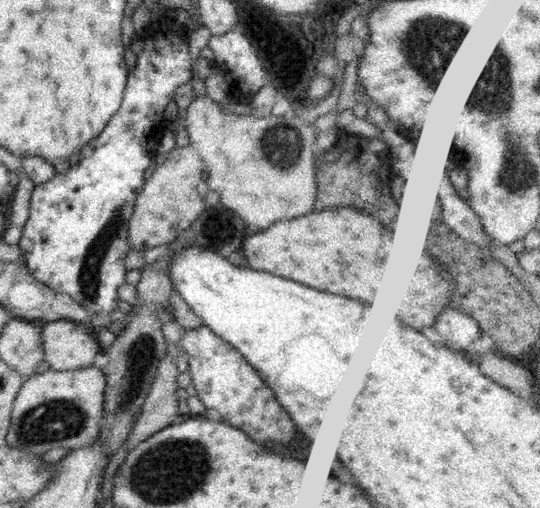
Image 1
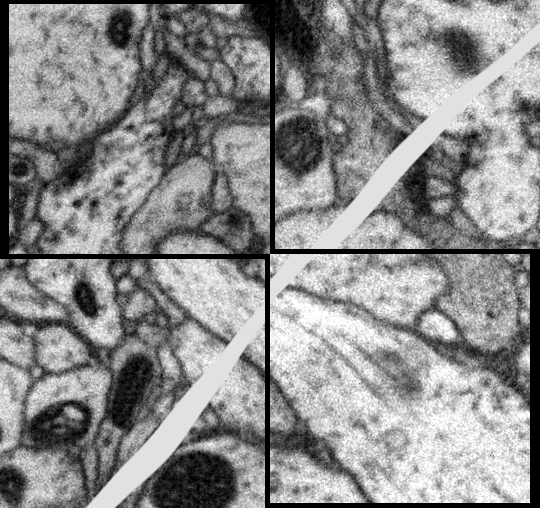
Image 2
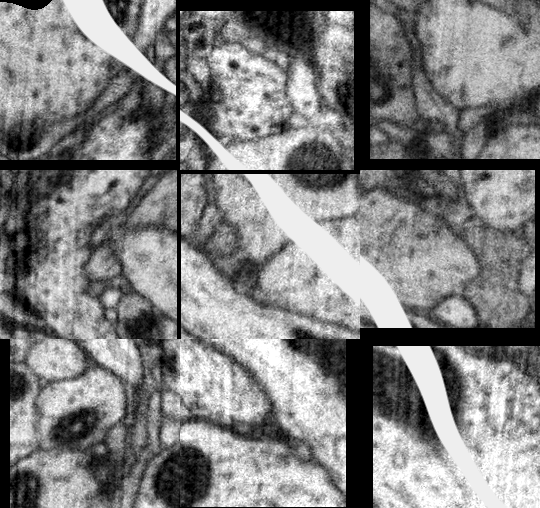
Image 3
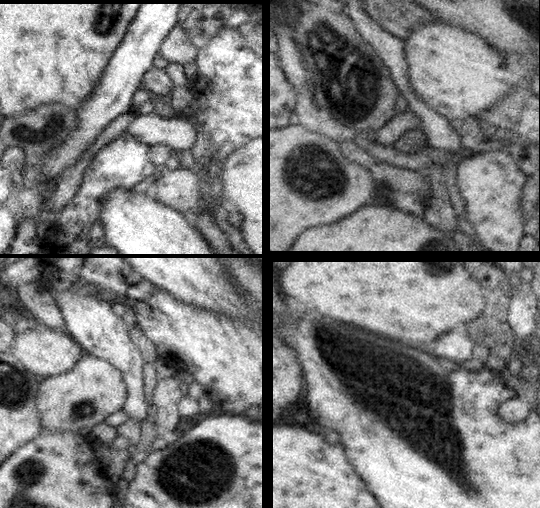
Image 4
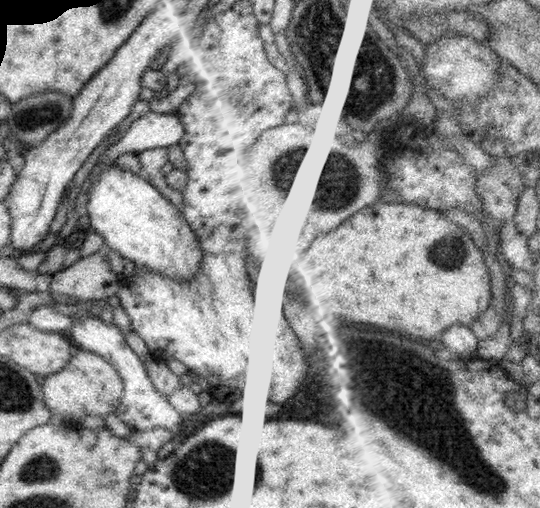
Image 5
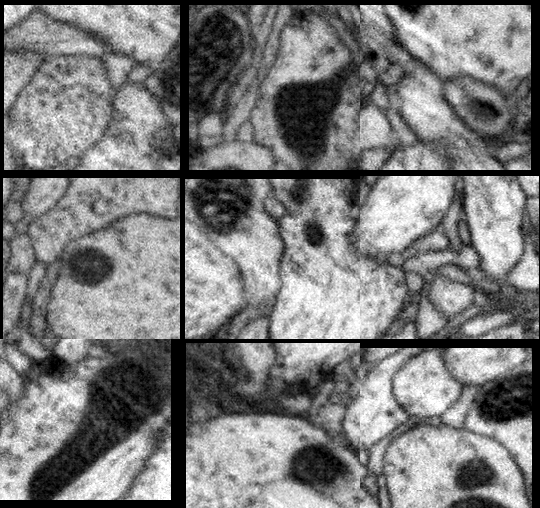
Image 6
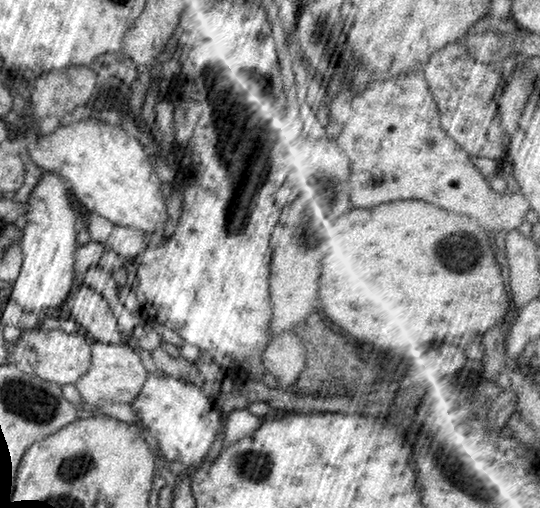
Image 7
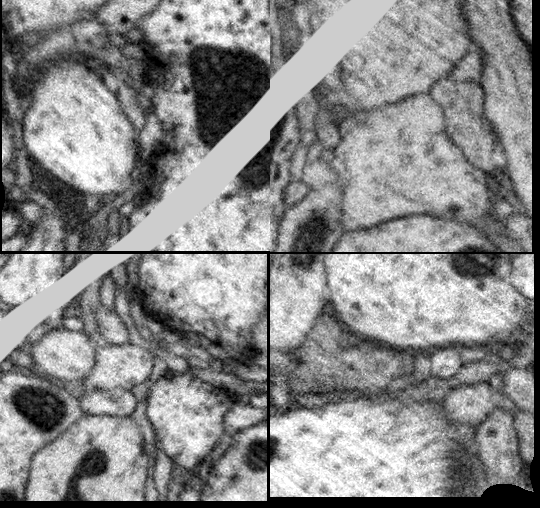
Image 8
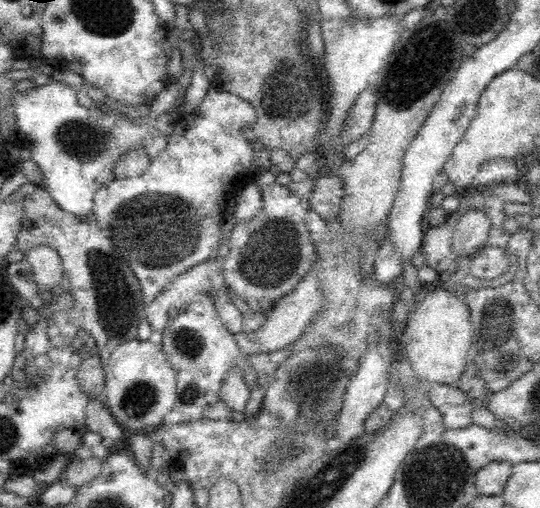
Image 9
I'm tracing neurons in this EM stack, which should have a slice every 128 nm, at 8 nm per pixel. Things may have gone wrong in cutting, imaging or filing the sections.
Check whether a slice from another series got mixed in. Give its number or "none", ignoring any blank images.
9

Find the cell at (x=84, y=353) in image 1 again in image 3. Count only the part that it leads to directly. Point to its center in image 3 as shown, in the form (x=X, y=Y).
(x=57, y=357)

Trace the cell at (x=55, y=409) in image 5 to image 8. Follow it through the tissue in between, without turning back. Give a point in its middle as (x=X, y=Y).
(x=117, y=367)

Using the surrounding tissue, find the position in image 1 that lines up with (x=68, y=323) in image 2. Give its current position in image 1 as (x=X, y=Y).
(x=68, y=318)

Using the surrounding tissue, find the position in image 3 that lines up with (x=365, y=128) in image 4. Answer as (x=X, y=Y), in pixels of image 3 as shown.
(x=391, y=109)

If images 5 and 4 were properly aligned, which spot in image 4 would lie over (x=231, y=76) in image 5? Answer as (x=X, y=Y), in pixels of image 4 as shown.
(x=230, y=86)

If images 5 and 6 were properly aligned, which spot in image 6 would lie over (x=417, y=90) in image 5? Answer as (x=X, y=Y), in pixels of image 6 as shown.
(x=132, y=99)

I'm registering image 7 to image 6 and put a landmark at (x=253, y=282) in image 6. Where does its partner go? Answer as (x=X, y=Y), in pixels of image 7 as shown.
(x=295, y=278)

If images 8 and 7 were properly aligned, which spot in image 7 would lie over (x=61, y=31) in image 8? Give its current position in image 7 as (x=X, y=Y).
(x=79, y=57)

